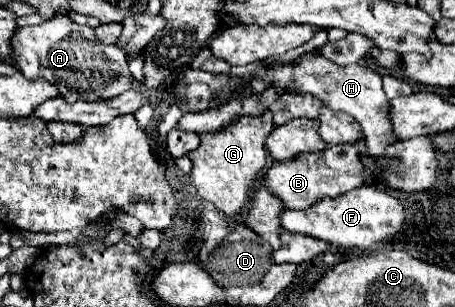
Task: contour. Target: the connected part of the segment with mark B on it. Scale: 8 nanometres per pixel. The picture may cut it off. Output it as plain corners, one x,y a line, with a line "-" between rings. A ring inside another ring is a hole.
353,143
327,145
327,155
323,149
317,153
301,153
289,161
273,163
265,171
263,181
265,181
265,187
277,199
281,199
287,209
307,209
309,205
313,205
323,197
337,197
365,183
365,171
359,155
361,155
361,149
355,147

